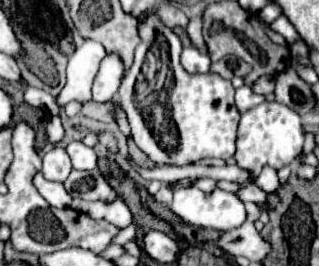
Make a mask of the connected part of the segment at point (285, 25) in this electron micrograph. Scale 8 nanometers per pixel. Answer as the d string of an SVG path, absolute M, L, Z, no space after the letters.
M279 16L273 24L271 24L271 28L275 30L275 32L279 32L279 34L283 34L285 38L287 38L287 42L291 44L291 42L295 42L299 36L297 36L297 32L295 32L295 28L293 28L293 24L285 18L285 16Z

